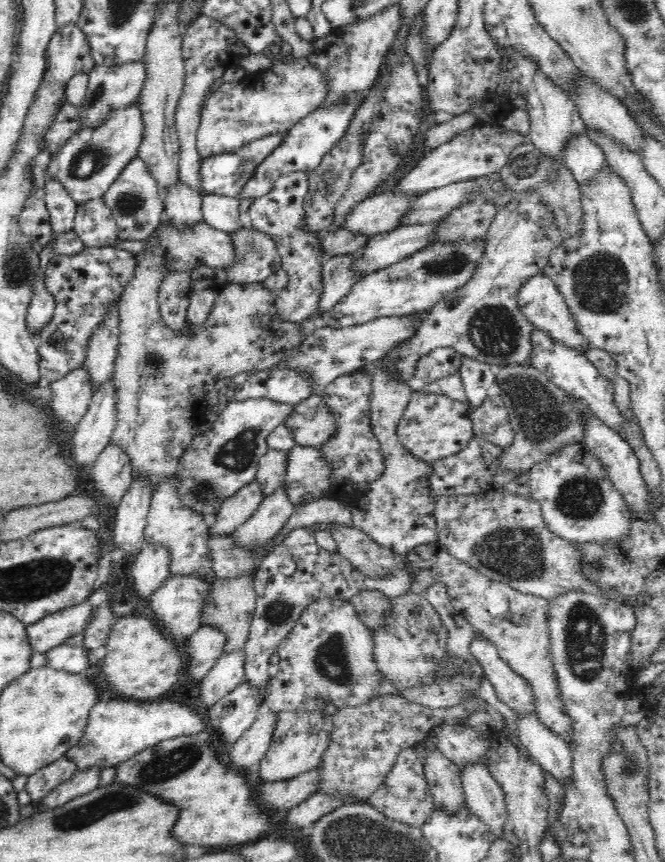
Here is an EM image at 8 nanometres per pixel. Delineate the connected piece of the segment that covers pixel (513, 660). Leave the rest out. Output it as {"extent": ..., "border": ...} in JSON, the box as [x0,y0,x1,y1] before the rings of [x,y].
{"extent":[407,543,573,744],"border":[[[439,543],[415,546],[407,555],[415,572],[410,592],[424,594],[432,584],[446,585],[452,607],[498,650],[526,685],[532,687],[537,717],[556,735],[570,744],[573,722],[566,714],[561,699],[556,671],[550,657],[548,604],[545,598],[524,594],[503,582],[494,581],[468,563],[454,557]]]}

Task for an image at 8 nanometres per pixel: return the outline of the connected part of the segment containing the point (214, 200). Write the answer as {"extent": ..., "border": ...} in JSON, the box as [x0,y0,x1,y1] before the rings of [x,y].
{"extent":[202,193,241,234],"border":[[[206,193],[202,198],[203,222],[228,234],[241,229],[239,205],[237,198]]]}

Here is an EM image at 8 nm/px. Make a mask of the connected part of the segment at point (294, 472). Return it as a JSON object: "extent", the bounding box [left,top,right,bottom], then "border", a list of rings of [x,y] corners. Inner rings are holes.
{"extent":[283,443,331,505],"border":[[[296,443],[289,450],[286,462],[283,488],[292,505],[306,504],[326,496],[331,468],[318,448]]]}

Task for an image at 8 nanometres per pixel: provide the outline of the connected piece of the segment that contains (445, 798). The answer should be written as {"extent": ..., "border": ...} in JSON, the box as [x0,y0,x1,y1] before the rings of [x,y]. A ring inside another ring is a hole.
{"extent":[421,748,468,814],"border":[[[437,748],[430,754],[424,754],[421,760],[435,806],[442,807],[450,814],[454,814],[460,807],[468,809],[458,765],[446,759]]]}

